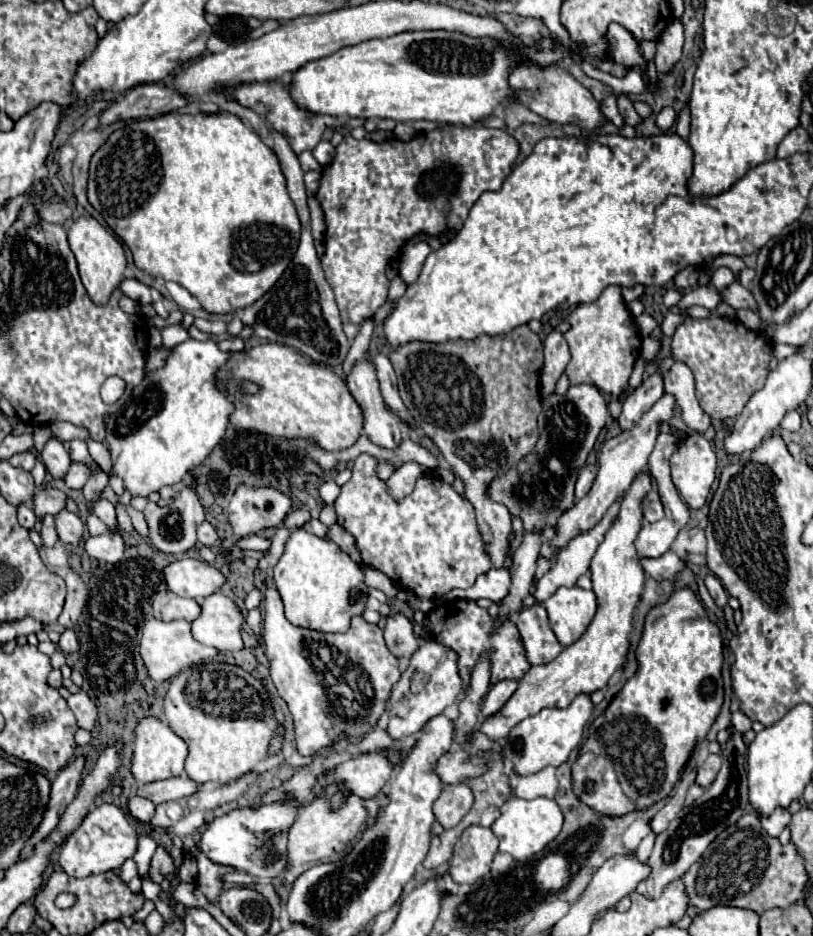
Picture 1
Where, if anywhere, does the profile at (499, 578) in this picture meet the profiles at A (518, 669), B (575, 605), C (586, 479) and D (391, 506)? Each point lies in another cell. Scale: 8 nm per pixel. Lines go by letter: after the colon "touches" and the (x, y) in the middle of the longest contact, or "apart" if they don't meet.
A: touches (461, 598)
B: apart
C: apart
D: touches (473, 582)

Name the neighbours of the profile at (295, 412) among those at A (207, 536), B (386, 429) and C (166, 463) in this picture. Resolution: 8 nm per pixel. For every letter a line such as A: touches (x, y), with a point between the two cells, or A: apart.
A: apart
B: touches (355, 401)
C: touches (223, 392)

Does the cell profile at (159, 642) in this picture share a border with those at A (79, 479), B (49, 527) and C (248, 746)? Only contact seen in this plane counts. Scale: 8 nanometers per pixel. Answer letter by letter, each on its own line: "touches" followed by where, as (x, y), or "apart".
A: apart
B: apart
C: touches (191, 666)

